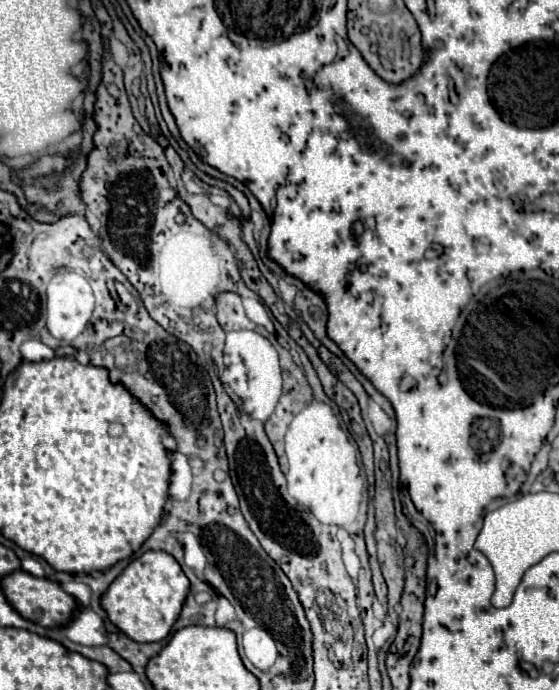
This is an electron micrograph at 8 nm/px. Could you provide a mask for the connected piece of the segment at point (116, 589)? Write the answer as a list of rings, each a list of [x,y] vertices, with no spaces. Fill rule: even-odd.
[[[146,551],[132,559],[128,567],[110,583],[106,593],[100,597],[100,605],[108,619],[132,641],[162,641],[180,615],[188,587],[190,581],[172,555],[164,551]]]

